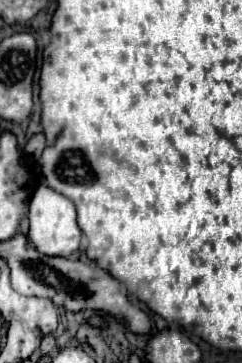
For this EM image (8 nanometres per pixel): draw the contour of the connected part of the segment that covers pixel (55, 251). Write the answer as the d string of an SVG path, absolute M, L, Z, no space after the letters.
M39 185L29 201L29 241L39 253L45 253L47 257L69 257L79 249L81 241L81 229L77 227L77 213L73 201L69 201L65 195Z

